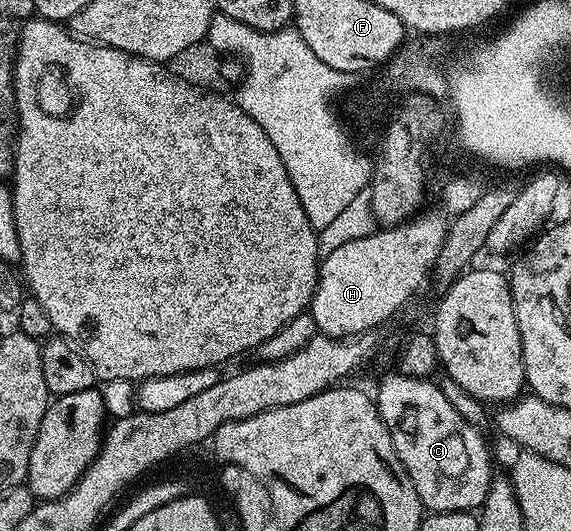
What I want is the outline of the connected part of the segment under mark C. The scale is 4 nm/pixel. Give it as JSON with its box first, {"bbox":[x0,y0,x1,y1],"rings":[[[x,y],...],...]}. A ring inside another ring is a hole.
{"bbox":[374,373,494,513],"rings":[[[393,373],[374,391],[374,402],[392,433],[394,449],[429,512],[472,513],[483,508],[488,492],[494,487],[488,443],[480,436],[483,435],[481,428],[467,423],[462,413],[446,401],[439,382]]]}

